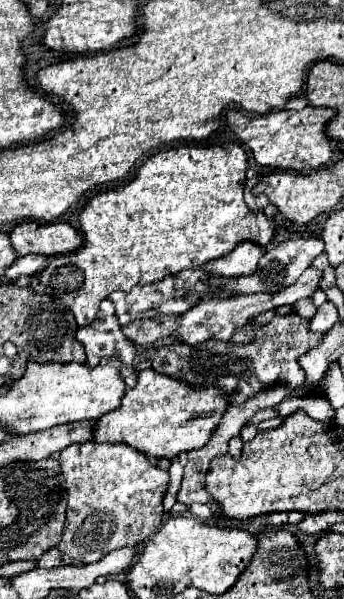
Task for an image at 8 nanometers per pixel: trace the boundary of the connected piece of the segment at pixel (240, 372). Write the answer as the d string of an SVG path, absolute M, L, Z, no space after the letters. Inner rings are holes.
M296 312L288 316L274 316L274 320L266 326L258 328L242 328L236 330L234 338L222 342L222 340L206 340L198 346L190 346L176 336L160 338L158 342L150 346L136 346L138 352L152 348L154 354L150 358L152 368L156 372L174 376L184 382L194 382L198 386L216 386L224 388L230 396L238 390L238 404L248 400L248 382L258 382L264 386L270 386L274 382L284 382L288 388L298 390L306 388L308 382L304 378L304 370L298 364L298 356L314 348L322 342L322 334L312 332L308 328L308 320L298 316Z

